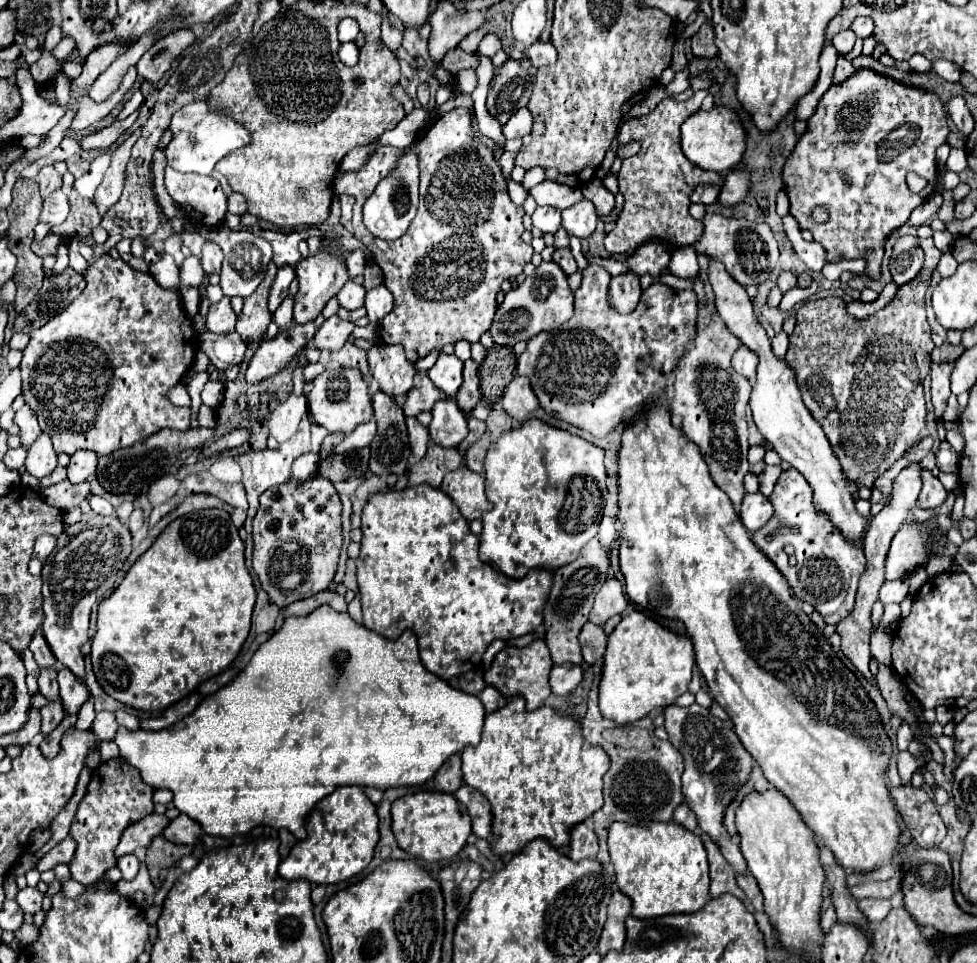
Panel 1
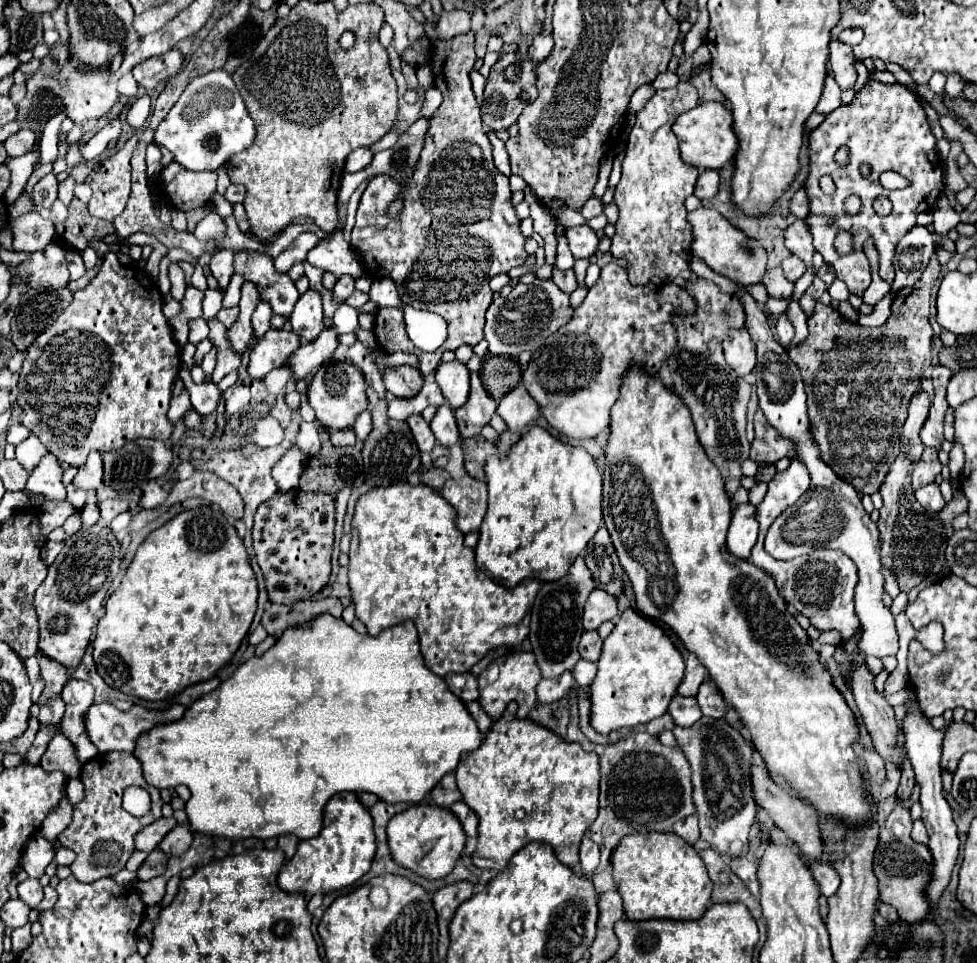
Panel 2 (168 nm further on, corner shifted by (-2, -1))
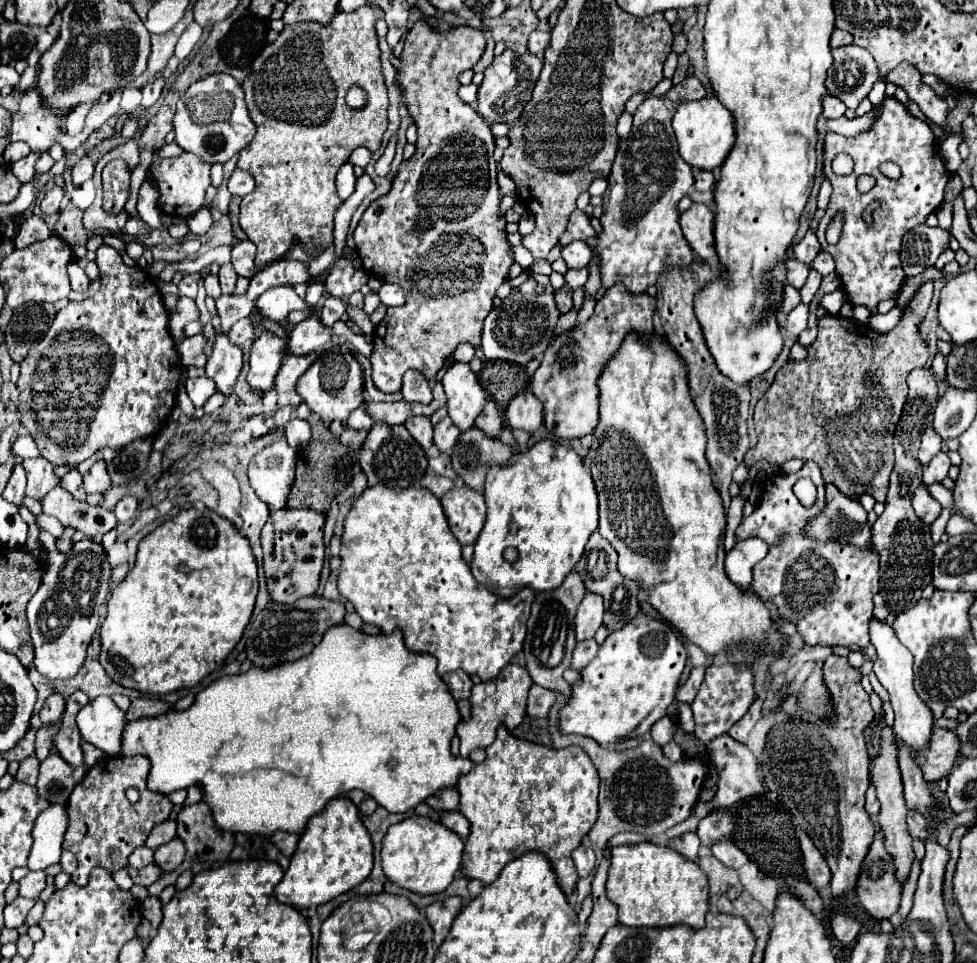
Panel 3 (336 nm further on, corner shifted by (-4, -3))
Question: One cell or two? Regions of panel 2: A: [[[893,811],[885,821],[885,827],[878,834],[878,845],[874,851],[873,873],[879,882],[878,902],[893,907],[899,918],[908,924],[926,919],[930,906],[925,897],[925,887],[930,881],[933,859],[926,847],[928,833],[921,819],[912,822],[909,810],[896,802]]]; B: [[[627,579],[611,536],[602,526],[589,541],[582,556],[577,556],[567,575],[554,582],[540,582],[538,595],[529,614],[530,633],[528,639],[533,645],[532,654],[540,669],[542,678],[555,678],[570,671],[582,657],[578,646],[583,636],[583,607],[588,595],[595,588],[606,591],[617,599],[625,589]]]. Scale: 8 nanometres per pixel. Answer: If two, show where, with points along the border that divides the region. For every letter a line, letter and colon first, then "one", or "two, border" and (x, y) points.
A: two, border (912, 822), (910, 836), (917, 843), (925, 844)
B: two, border (583, 555), (584, 562), (591, 573), (595, 587)

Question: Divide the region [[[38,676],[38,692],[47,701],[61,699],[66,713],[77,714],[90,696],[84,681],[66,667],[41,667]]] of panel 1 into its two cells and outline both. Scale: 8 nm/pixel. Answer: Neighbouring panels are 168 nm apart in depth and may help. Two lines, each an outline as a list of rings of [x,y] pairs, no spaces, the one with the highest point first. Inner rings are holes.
[[[41,667],[38,676],[38,692],[41,693],[47,701],[60,699],[60,689],[58,685],[58,668]]]
[[[66,667],[58,668],[58,685],[66,713],[77,714],[90,696],[87,685]]]

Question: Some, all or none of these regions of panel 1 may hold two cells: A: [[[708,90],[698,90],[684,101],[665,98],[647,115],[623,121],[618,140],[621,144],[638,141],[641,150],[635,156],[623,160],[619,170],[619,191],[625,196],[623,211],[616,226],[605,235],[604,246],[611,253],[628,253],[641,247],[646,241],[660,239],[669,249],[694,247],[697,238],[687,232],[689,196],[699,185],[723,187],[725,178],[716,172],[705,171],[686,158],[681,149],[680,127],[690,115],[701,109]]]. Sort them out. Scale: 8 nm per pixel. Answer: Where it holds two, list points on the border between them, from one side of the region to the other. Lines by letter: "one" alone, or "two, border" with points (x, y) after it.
A: one

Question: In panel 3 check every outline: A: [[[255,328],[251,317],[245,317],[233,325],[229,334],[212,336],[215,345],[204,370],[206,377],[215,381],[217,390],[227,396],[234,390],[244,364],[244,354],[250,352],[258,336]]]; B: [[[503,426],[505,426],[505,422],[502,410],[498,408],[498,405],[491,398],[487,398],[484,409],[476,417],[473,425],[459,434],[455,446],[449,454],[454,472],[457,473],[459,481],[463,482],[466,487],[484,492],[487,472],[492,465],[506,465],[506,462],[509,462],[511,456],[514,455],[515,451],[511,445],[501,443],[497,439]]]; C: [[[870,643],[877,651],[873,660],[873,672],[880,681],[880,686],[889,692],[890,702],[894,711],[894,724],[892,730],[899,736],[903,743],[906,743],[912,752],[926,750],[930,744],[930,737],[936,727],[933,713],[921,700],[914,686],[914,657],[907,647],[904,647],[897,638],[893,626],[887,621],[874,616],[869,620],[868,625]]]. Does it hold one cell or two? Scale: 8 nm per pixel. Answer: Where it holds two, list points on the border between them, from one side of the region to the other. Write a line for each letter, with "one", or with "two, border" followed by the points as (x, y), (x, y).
A: two, border (228, 334), (228, 338), (245, 352)
B: two, border (472, 426), (482, 430), (488, 436), (496, 438)
C: one

